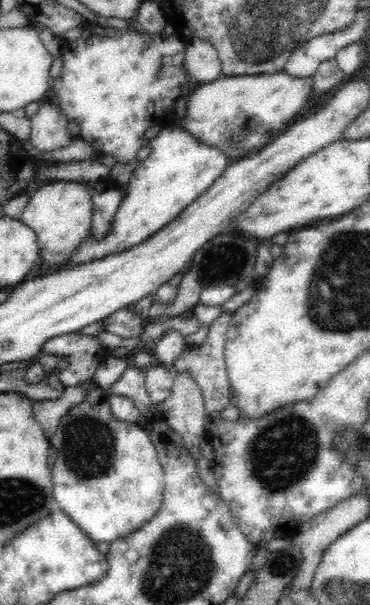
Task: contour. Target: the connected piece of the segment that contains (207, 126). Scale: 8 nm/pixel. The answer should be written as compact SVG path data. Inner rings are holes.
M285 70L280 72L260 72L255 75L225 75L216 80L196 84L186 98L188 105L186 114L176 120L191 132L198 140L219 148L226 156L242 158L264 148L274 132L282 130L304 106L311 100L310 94L314 92L313 76L292 76Z

